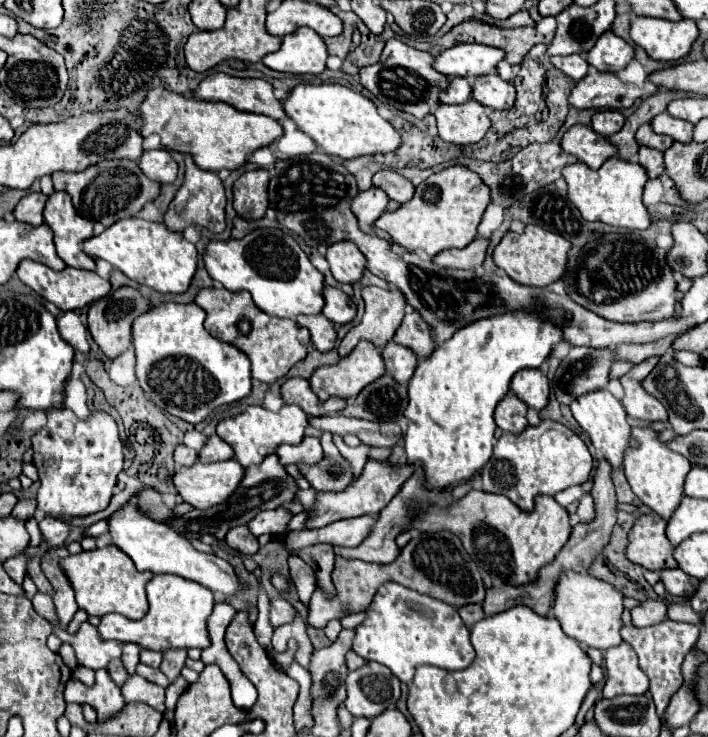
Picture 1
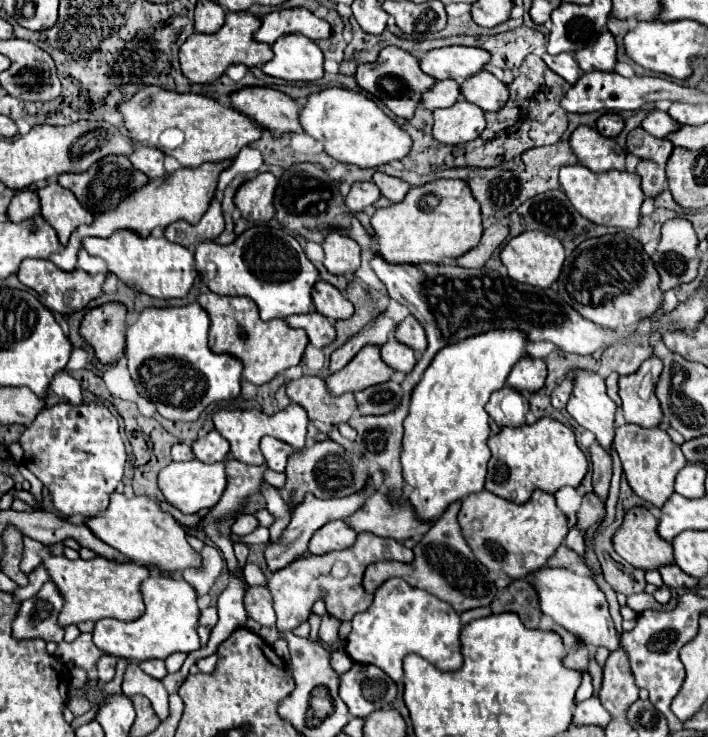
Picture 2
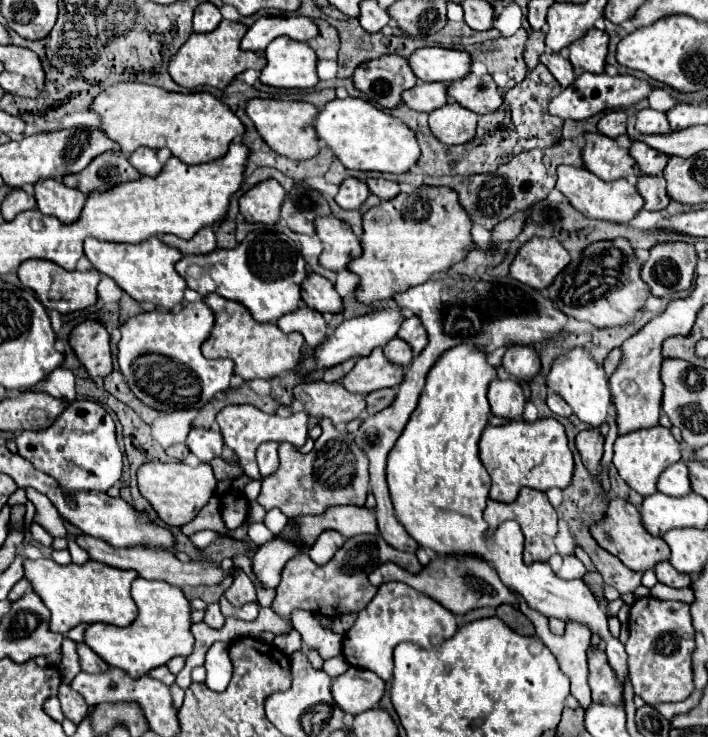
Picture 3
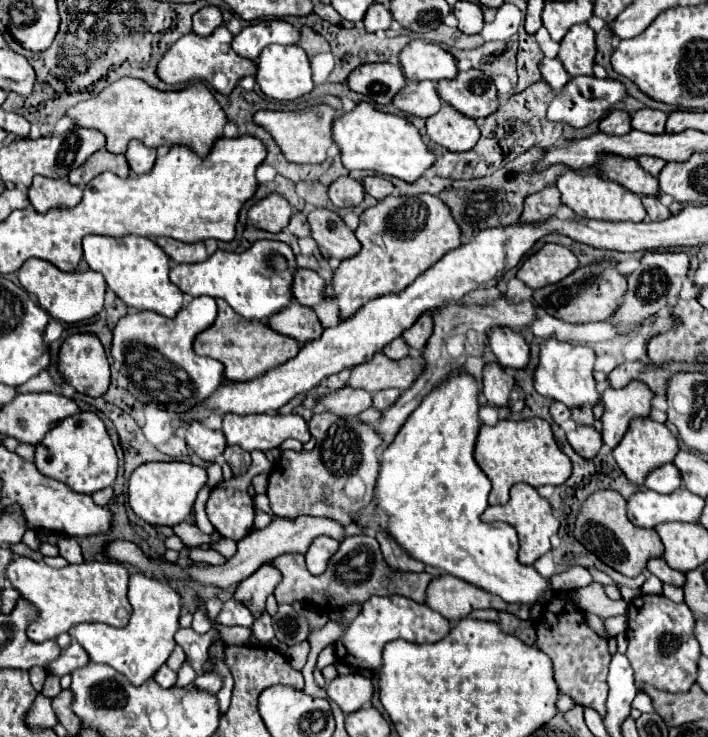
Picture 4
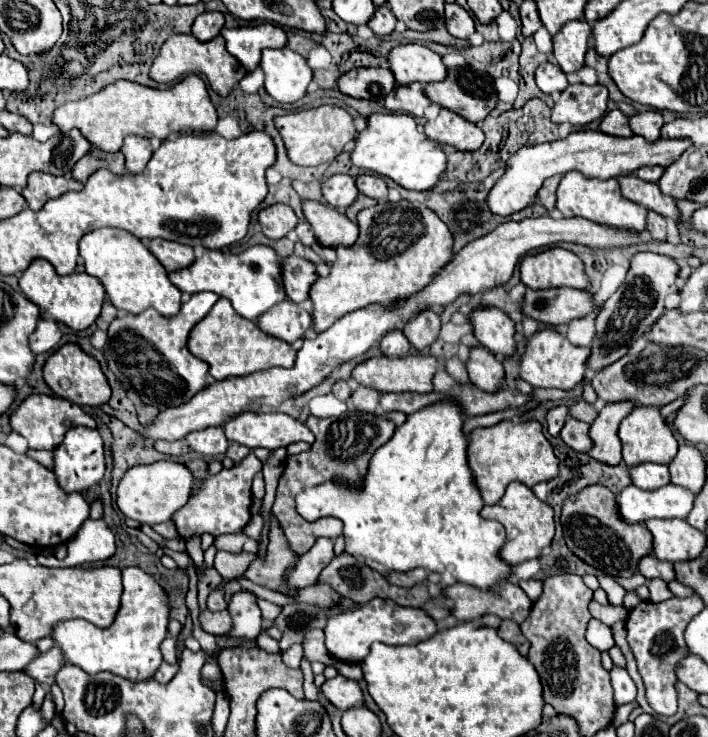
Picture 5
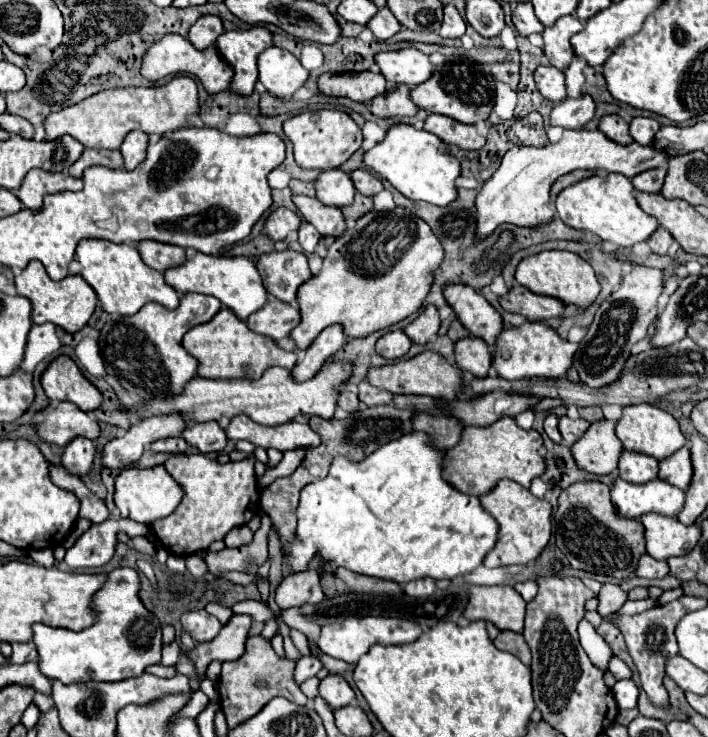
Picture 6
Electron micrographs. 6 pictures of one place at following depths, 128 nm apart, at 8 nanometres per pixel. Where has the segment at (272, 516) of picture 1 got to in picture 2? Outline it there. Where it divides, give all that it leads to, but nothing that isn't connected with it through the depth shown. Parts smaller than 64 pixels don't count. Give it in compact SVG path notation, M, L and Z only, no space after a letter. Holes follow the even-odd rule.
M244 514L244 516L236 518L236 522L232 524L232 532L242 536L242 534L250 534L256 526L258 526L258 520L252 514Z

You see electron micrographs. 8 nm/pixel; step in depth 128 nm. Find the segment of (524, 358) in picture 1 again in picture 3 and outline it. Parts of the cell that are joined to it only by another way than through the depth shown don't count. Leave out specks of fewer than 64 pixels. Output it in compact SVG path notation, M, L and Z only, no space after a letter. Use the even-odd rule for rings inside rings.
M462 344L456 348L450 348L432 368L428 374L426 386L422 390L420 402L416 410L412 412L402 436L394 444L394 448L388 454L388 466L386 466L386 480L388 490L394 506L394 514L404 526L404 530L418 542L422 548L430 548L436 554L442 556L478 556L492 564L502 584L514 592L520 594L526 604L544 616L554 616L560 620L576 620L580 624L588 624L592 632L598 632L600 638L606 642L606 654L608 662L612 664L612 670L616 672L616 678L620 684L626 684L628 674L628 656L624 652L624 646L620 640L612 638L608 632L608 618L604 610L598 606L594 594L582 580L562 580L558 578L548 564L524 564L522 562L522 548L524 548L524 536L518 526L518 522L502 522L498 528L488 534L488 524L482 518L482 512L486 508L488 492L490 492L490 476L486 468L482 466L478 458L478 442L482 436L482 430L488 424L490 404L486 398L488 384L496 380L496 368L486 362L486 354L472 348L470 344Z

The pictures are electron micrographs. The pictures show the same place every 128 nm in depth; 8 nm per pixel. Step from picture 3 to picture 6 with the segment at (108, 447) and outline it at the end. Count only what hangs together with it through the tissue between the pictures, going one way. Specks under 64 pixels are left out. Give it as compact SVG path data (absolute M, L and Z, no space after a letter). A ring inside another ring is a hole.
M76 438L64 448L62 464L74 476L86 476L96 456L96 444L88 438Z

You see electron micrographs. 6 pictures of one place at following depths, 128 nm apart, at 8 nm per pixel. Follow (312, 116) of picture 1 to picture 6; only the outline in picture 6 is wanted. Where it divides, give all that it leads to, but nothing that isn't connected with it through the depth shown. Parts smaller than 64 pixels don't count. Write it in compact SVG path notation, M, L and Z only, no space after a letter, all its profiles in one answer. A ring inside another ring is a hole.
M394 124L386 138L364 154L364 162L410 200L448 206L458 196L454 182L460 176L460 160L448 152L446 144L438 136L426 130L416 130L410 124Z

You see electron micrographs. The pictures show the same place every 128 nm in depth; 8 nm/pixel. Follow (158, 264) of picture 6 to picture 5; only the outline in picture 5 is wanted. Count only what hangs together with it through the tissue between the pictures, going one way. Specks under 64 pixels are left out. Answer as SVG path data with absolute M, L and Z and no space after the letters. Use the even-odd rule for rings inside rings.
M154 238L148 242L148 250L158 258L158 262L168 270L180 270L188 268L188 264L194 262L194 250L190 246L168 242L164 238Z

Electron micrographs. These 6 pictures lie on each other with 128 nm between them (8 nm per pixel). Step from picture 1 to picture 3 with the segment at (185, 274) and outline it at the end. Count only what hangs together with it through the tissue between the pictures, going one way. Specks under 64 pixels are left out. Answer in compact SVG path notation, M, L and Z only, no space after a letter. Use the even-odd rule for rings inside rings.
M86 238L84 240L84 254L94 264L98 272L112 278L130 298L138 302L152 302L158 308L172 310L184 300L184 278L176 272L176 262L182 258L180 252L174 248L168 248L158 238L148 238L140 244L116 244L116 242L104 242L98 238Z

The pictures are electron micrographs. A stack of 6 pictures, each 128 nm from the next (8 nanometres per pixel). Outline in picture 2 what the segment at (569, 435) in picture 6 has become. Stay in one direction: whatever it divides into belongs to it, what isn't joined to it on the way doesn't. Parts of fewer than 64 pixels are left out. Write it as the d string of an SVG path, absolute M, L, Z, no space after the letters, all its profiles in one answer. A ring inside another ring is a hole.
M590 444L590 466L592 466L592 484L594 484L594 494L602 500L608 496L610 488L610 478L612 478L612 460L610 454L598 444Z

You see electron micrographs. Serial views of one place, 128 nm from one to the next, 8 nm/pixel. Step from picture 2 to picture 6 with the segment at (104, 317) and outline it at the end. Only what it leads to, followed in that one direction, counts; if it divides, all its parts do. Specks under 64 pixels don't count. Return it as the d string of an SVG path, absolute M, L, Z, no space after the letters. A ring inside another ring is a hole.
M58 356L42 374L42 388L50 402L74 402L82 412L92 412L102 404L102 394L82 376L76 362Z

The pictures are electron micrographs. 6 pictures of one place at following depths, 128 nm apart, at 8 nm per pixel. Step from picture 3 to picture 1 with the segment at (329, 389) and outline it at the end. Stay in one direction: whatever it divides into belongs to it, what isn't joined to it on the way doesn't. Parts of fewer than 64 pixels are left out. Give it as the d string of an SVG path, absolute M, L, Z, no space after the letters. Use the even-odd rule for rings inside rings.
M290 378L282 384L282 398L286 404L300 406L308 416L328 416L344 410L346 400L344 398L328 398L322 402L310 388L310 382L306 378Z

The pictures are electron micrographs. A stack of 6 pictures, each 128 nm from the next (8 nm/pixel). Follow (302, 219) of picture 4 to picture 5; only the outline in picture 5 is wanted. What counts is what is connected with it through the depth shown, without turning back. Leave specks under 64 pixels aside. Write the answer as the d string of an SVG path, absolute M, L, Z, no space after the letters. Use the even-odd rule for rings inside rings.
M300 222L300 224L296 226L296 232L298 232L298 238L300 238L300 242L302 242L304 246L312 246L312 244L316 242L316 236L314 236L314 232L312 232L310 224Z

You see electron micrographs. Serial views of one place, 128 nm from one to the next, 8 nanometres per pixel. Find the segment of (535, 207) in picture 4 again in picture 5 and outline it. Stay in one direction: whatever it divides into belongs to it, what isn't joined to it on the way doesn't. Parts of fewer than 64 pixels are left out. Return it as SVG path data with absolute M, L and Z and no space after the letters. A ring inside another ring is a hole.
M558 174L558 176L552 176L552 178L548 178L548 180L544 182L544 188L540 190L540 204L546 206L548 210L554 208L554 204L556 204L556 188L558 188L560 180L562 180L560 174Z

